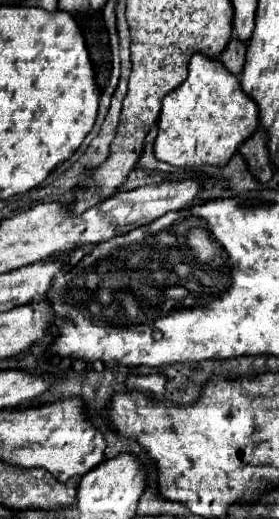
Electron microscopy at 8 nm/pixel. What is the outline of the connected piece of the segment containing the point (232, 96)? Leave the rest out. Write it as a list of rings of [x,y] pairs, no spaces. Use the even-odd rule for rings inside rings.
[[[196,53],[190,59],[186,81],[168,93],[162,101],[154,155],[158,161],[176,167],[222,167],[256,129],[258,107],[240,89],[238,77],[234,77],[220,59],[204,59],[204,55]]]

